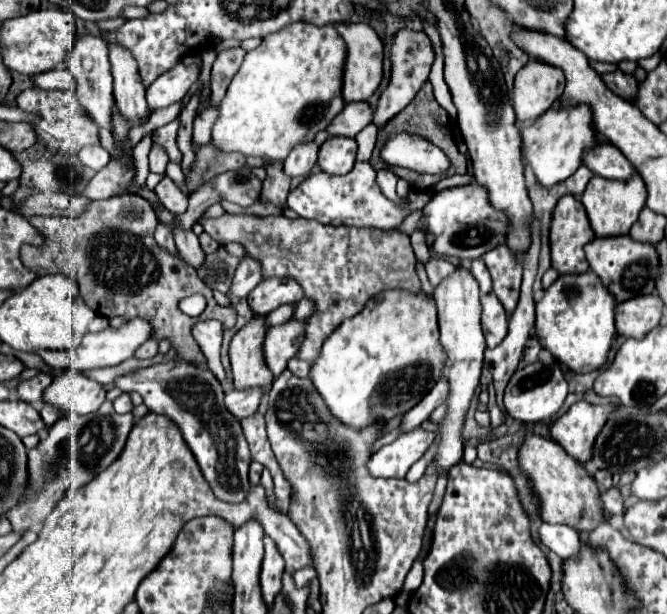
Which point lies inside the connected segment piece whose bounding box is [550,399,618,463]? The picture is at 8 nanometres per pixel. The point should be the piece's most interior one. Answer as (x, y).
(576, 430)

